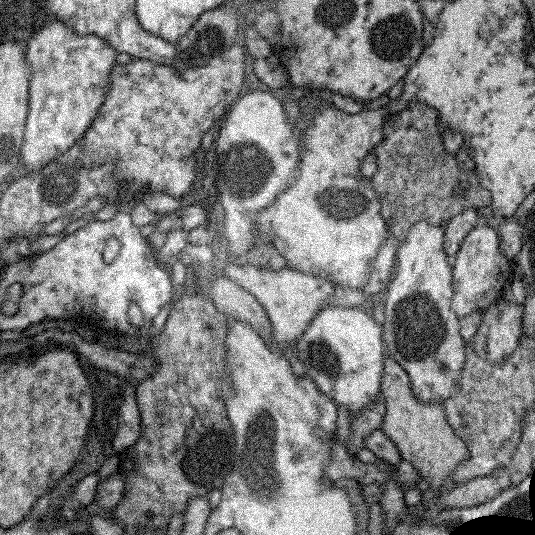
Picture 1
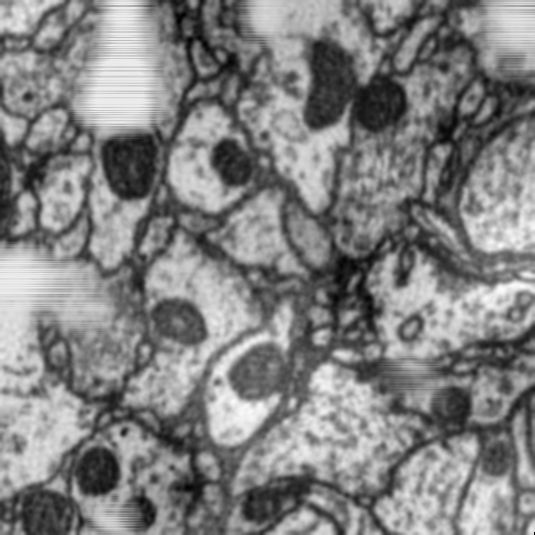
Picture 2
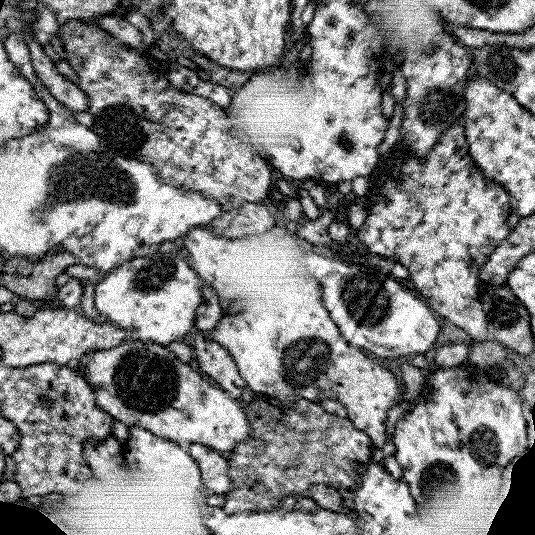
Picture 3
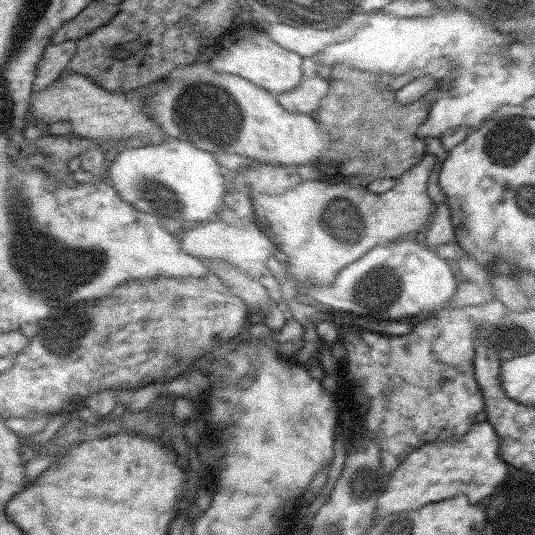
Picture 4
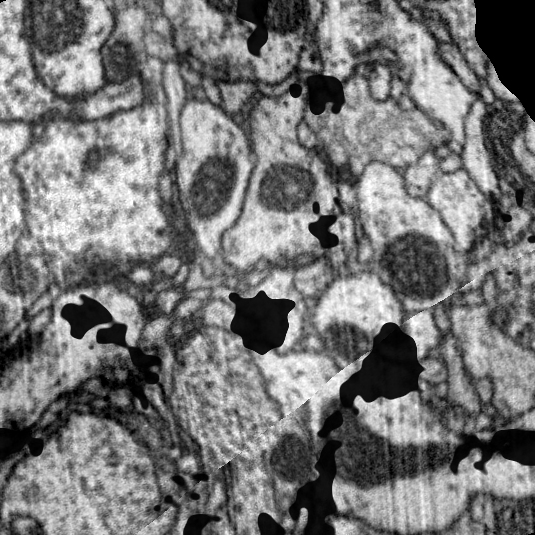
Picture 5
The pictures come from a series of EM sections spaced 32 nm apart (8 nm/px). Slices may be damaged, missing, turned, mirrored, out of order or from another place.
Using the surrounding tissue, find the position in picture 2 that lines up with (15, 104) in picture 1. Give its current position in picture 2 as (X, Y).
(475, 498)

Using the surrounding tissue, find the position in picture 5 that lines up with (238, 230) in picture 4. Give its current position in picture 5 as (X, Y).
(293, 288)

